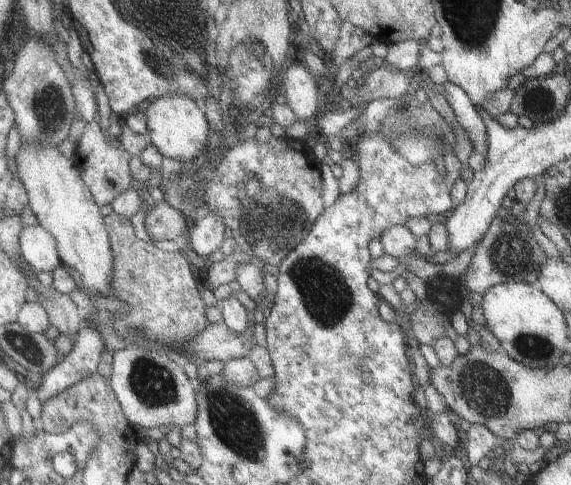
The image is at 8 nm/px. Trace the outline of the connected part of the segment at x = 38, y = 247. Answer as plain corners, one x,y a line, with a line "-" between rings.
40,224
27,227
20,243
25,261
38,274
55,272
63,263
57,239

